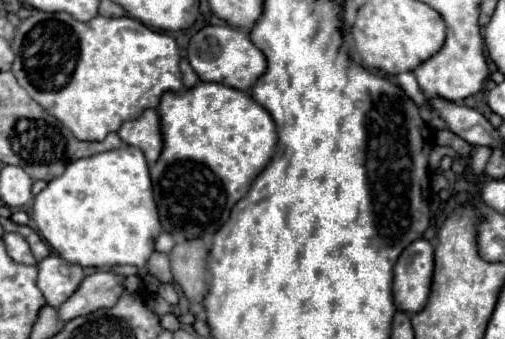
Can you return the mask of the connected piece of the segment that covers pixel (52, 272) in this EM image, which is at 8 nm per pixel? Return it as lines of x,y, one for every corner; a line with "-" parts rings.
50,254
38,264
38,288
42,290
46,302
60,308
86,278
82,266
68,264
56,254

